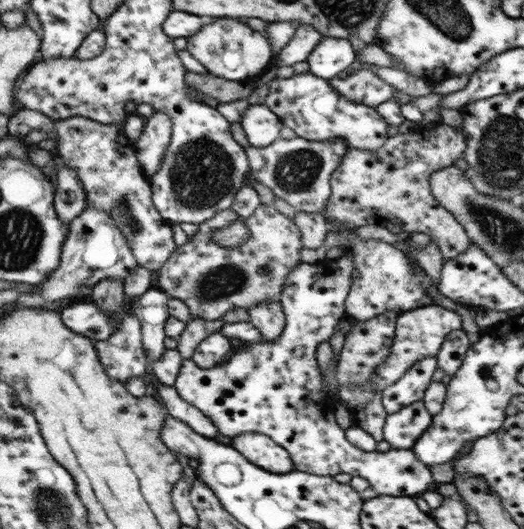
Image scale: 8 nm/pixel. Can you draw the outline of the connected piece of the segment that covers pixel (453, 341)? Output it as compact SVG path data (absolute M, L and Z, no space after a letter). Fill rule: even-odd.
M463 329L450 332L440 346L435 356L436 369L443 371L447 376L453 376L462 365L463 359L472 344L467 339Z

